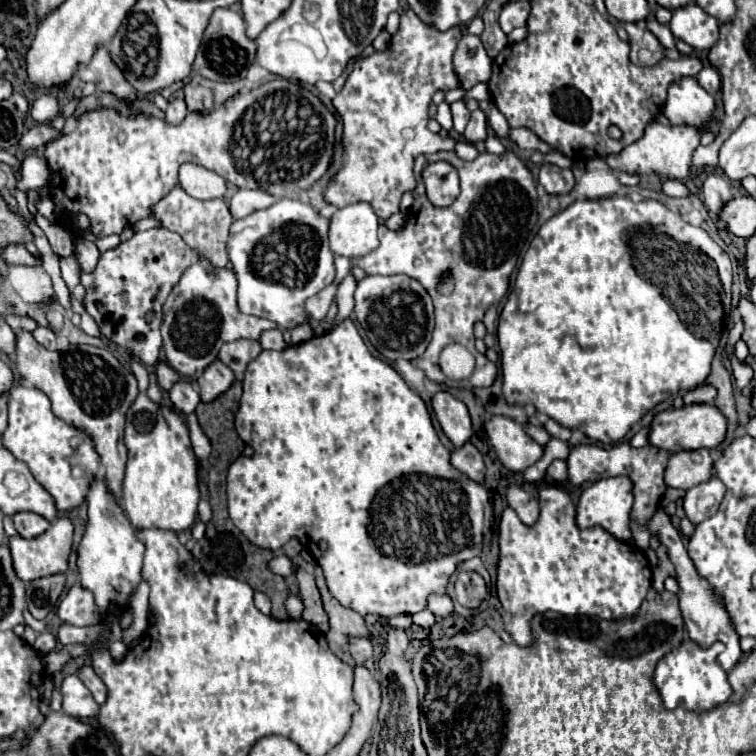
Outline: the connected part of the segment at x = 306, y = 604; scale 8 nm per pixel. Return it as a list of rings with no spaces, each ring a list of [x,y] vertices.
[[[301,567],[295,569],[297,575],[297,583],[299,583],[299,597],[303,601],[303,619],[307,623],[313,623],[315,627],[319,627],[323,633],[327,633],[329,629],[329,621],[327,621],[327,613],[323,611],[321,605],[321,595],[315,587],[315,577],[307,571],[303,571]]]

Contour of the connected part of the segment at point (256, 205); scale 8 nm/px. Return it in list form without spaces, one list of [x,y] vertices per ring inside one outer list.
[[[239,189],[229,203],[229,211],[235,219],[247,217],[259,209],[267,209],[271,207],[271,203],[275,203],[275,197],[267,195],[267,191],[259,191],[259,189]]]

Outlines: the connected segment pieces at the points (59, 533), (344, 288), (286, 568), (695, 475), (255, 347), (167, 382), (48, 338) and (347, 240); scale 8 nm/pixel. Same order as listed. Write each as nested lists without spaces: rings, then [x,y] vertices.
[[[57,517],[51,527],[33,539],[23,539],[19,535],[9,537],[9,551],[13,559],[13,569],[21,581],[33,581],[39,577],[49,577],[55,573],[67,571],[67,559],[71,553],[71,539],[73,539],[73,523],[67,517]]]
[[[351,273],[341,281],[341,285],[337,289],[339,313],[337,313],[335,321],[333,321],[333,325],[339,325],[343,319],[347,319],[351,315],[351,311],[353,311],[353,291],[355,291],[355,285],[357,285],[357,281],[355,281],[355,277]]]
[[[275,557],[269,561],[269,569],[281,577],[289,577],[293,573],[293,565],[287,557]]]
[[[709,449],[673,453],[665,471],[665,483],[675,489],[691,489],[711,479],[713,459]]]
[[[237,339],[233,343],[225,343],[219,351],[219,359],[233,369],[235,375],[241,375],[247,367],[247,363],[251,363],[251,359],[255,359],[255,355],[259,355],[261,345],[257,341],[251,339]]]
[[[159,361],[157,363],[157,383],[161,385],[161,389],[169,391],[173,383],[177,383],[179,379],[183,379],[181,375],[177,375],[165,361]]]
[[[37,327],[37,329],[33,331],[33,337],[35,337],[35,341],[37,341],[39,345],[43,345],[45,349],[55,351],[55,333],[53,333],[49,327]]]
[[[365,201],[337,209],[329,227],[331,251],[351,259],[373,251],[379,245],[377,227],[379,219],[373,207]]]

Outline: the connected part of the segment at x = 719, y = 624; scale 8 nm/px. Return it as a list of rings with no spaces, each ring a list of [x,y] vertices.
[[[657,509],[657,513],[653,515],[651,523],[647,527],[635,527],[635,523],[631,523],[631,531],[633,531],[633,541],[639,549],[647,551],[647,543],[649,543],[649,537],[651,535],[659,535],[661,537],[661,543],[669,549],[669,557],[671,562],[675,566],[675,581],[679,585],[679,607],[681,607],[681,613],[683,613],[683,623],[685,623],[685,629],[689,633],[689,637],[697,643],[703,643],[703,647],[715,643],[715,641],[723,641],[725,643],[725,651],[719,655],[719,663],[725,671],[729,671],[739,659],[741,659],[741,647],[739,647],[739,635],[733,627],[733,621],[727,613],[727,607],[725,607],[725,601],[719,593],[715,593],[715,589],[707,583],[707,579],[703,579],[701,575],[697,575],[697,569],[691,561],[691,557],[687,555],[687,549],[677,533],[677,529],[671,525],[669,517],[663,513],[663,509]]]

